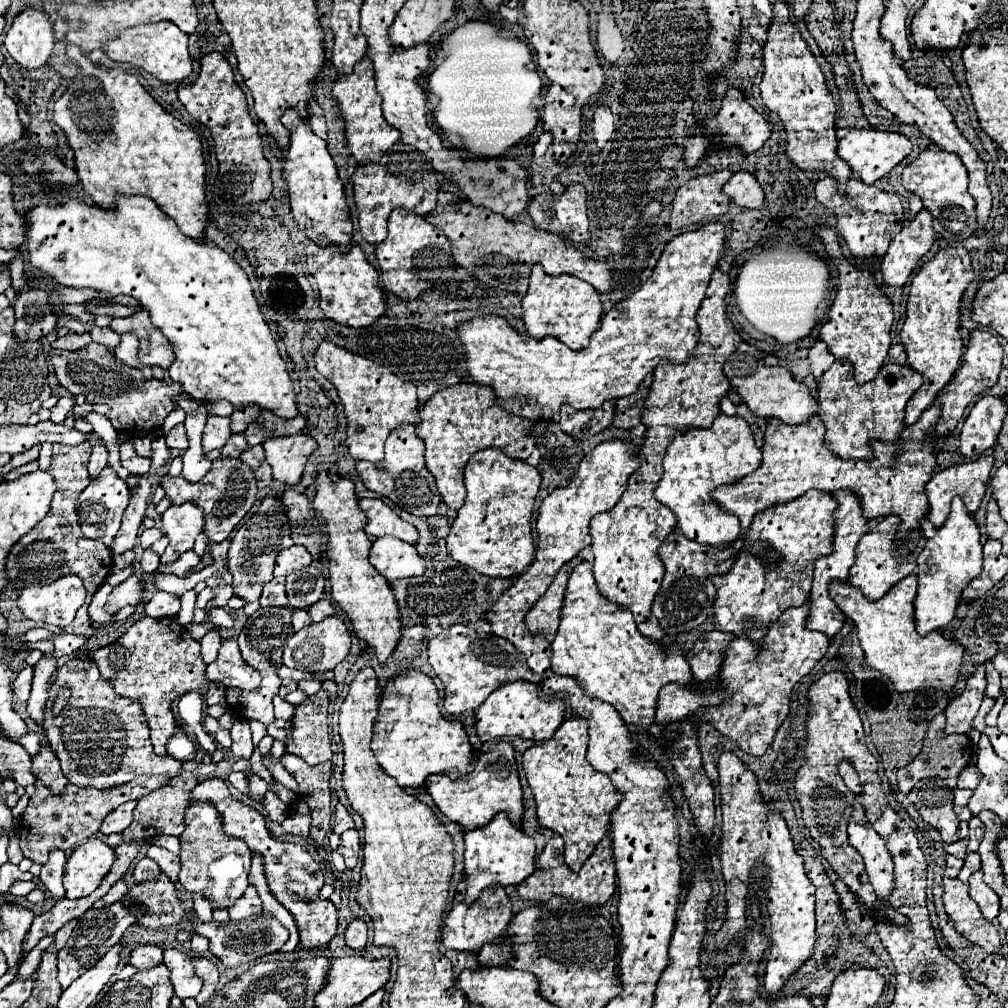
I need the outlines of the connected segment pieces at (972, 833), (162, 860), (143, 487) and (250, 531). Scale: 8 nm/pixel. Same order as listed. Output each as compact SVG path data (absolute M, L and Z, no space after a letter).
M973 816L969 820L969 844L967 844L969 846L969 852L977 852L979 842L983 840L983 832L985 832L983 822L977 816Z
M149 844L147 846L147 856L159 864L159 868L171 878L173 884L179 882L177 876L179 876L179 870L181 870L181 860L179 860L177 854L173 854L173 852L165 850L165 848L159 848L159 846Z
M143 476L139 480L139 488L137 488L137 496L129 502L125 514L123 514L123 522L119 528L119 534L113 540L113 552L115 554L123 554L127 550L131 550L135 546L141 522L145 518L145 510L147 502L149 502L149 494L151 494L151 484L147 482L147 478Z
M273 496L265 498L263 502L267 502L267 512L255 512L253 516L249 516L233 532L233 540L231 540L231 548L229 548L227 568L233 574L235 596L243 598L245 602L259 600L263 586L273 578L273 566L275 566L277 554L283 548L289 548L293 544L293 540L289 536L285 512L281 512L281 508L277 510L277 502L273 500Z

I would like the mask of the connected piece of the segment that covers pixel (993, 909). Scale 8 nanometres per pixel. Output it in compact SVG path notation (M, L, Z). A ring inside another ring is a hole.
M975 872L971 878L969 878L969 896L979 904L983 916L987 920L995 920L997 914L999 914L999 896L983 882L983 872Z

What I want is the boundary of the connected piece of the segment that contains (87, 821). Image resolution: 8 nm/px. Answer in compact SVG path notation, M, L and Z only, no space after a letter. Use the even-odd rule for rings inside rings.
M135 776L131 782L117 786L117 788L109 788L109 790L77 788L77 786L69 784L63 796L53 796L45 786L41 786L37 782L35 784L37 790L29 800L29 808L19 818L19 828L17 828L19 846L25 854L25 858L45 864L45 860L53 848L69 850L69 848L83 844L81 840L91 838L99 830L103 818L109 812L113 812L115 808L119 808L121 804L125 804L129 800L139 800L143 796L147 796L149 792L159 790L167 782L169 782L169 776Z

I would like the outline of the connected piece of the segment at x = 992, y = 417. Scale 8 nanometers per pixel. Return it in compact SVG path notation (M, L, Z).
M983 396L975 402L961 428L959 454L975 458L995 446L1001 432L1001 422L1007 414L1007 404L997 396Z

